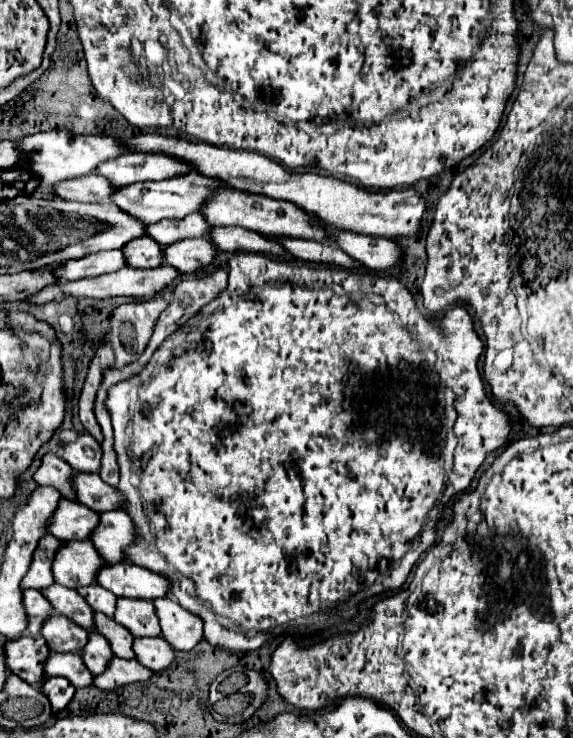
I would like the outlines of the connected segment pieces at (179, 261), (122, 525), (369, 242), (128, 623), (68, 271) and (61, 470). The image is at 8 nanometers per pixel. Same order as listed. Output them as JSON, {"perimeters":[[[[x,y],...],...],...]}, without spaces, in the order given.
{"perimeters":[[[[182,239],[164,249],[166,265],[176,267],[180,273],[198,273],[214,265],[218,251],[208,239]]],[[[122,509],[100,513],[100,525],[90,535],[94,547],[108,563],[122,563],[124,547],[132,547],[138,539],[136,527],[130,521],[130,515]]],[[[330,229],[328,235],[338,247],[342,247],[356,261],[360,261],[366,269],[388,271],[402,261],[402,247],[392,239],[368,237],[338,229]]],[[[120,597],[116,603],[114,619],[126,629],[130,629],[134,637],[158,637],[160,635],[160,621],[156,619],[152,601]]],[[[120,249],[98,251],[98,253],[90,253],[86,257],[80,257],[80,259],[66,261],[64,265],[56,267],[54,273],[58,277],[68,279],[68,281],[76,281],[76,279],[84,279],[84,277],[96,277],[96,275],[112,273],[124,265],[126,265],[126,259],[124,259],[124,253]]],[[[54,453],[44,455],[40,469],[34,473],[34,481],[38,485],[50,485],[56,487],[64,497],[76,501],[76,491],[72,491],[72,467],[68,467],[68,463],[60,457],[56,457]]]]}

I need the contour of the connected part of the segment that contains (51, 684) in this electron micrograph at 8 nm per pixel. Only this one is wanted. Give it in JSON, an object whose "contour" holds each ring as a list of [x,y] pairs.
{"contour":[[[50,677],[44,681],[44,693],[48,695],[54,713],[62,711],[72,701],[74,691],[76,689],[72,687],[72,683],[68,683],[68,679],[64,677]]]}

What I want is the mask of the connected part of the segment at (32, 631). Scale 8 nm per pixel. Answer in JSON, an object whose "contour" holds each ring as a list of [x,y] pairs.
{"contour":[[[26,589],[24,591],[24,609],[28,611],[28,635],[38,637],[40,635],[40,627],[44,625],[44,619],[48,619],[48,615],[52,613],[52,605],[48,603],[48,599],[44,599],[44,595],[36,589]]]}

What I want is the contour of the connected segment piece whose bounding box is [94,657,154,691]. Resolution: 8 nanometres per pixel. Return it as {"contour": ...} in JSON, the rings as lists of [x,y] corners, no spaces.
{"contour":[[[114,657],[110,661],[110,665],[106,667],[106,671],[98,677],[94,677],[94,685],[100,689],[118,689],[124,687],[128,683],[136,683],[136,681],[148,681],[154,675],[154,671],[148,671],[148,667],[144,667],[142,663],[138,663],[136,659],[128,661],[128,659],[118,659]]]}

